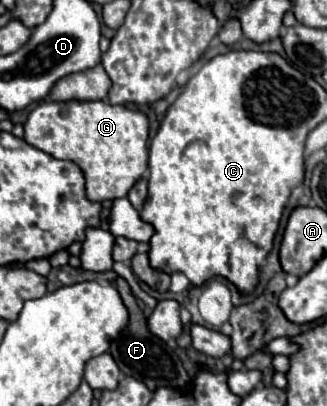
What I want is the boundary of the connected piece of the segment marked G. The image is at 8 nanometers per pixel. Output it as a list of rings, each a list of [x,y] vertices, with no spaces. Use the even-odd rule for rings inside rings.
[[[44,101],[24,123],[24,141],[54,159],[74,161],[86,179],[90,201],[126,197],[148,169],[148,119],[144,113],[104,101]]]

